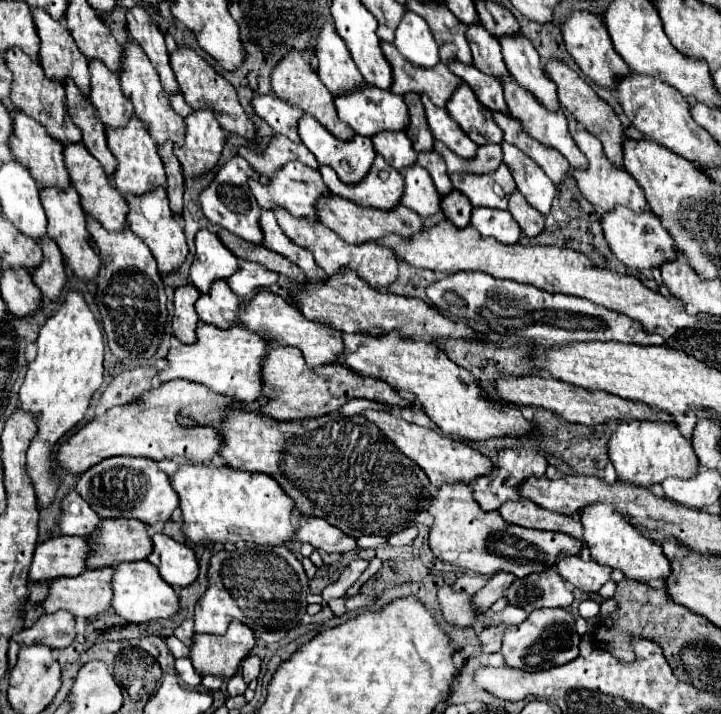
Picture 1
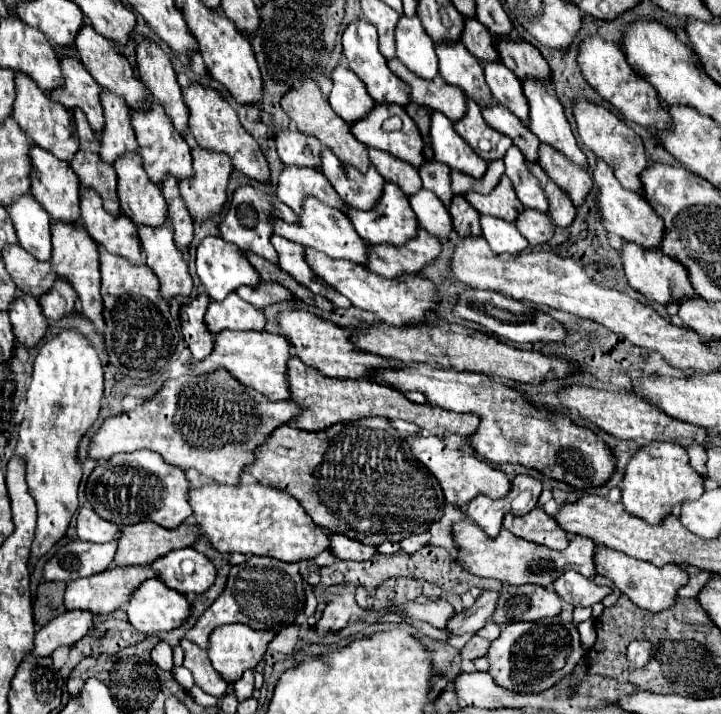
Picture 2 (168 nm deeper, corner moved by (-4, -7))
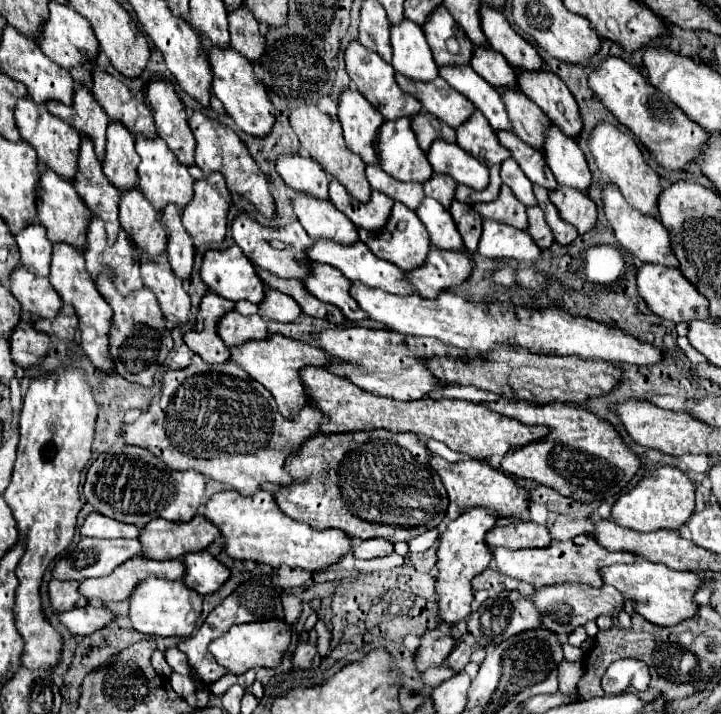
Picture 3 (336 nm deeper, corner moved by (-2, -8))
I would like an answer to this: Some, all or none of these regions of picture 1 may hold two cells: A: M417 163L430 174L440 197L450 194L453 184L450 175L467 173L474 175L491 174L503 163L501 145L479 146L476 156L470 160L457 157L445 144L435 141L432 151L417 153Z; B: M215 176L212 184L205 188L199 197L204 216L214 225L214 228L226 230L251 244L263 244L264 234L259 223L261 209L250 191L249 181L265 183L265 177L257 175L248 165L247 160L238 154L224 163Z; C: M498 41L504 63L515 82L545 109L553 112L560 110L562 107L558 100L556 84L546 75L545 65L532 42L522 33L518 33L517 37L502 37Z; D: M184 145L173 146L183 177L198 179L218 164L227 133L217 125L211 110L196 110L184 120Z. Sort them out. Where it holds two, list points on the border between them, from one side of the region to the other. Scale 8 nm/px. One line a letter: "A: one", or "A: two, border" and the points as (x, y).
A: two, border (433, 148), (441, 155), (449, 175)
B: one
C: one
D: one

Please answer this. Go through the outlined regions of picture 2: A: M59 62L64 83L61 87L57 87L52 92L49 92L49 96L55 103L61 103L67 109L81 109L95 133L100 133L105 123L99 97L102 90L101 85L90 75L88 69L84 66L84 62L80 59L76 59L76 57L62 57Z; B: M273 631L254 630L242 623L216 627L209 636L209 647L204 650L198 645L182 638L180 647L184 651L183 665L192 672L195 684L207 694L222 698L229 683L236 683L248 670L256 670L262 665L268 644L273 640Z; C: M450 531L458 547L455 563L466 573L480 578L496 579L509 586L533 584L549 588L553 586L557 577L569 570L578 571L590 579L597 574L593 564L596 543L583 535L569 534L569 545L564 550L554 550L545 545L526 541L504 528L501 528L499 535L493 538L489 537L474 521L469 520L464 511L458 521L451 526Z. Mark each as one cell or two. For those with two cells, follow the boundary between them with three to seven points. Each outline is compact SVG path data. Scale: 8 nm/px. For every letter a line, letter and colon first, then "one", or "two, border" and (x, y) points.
A: one
B: two, border (207, 650), (206, 653), (211, 666), (228, 683)
C: one

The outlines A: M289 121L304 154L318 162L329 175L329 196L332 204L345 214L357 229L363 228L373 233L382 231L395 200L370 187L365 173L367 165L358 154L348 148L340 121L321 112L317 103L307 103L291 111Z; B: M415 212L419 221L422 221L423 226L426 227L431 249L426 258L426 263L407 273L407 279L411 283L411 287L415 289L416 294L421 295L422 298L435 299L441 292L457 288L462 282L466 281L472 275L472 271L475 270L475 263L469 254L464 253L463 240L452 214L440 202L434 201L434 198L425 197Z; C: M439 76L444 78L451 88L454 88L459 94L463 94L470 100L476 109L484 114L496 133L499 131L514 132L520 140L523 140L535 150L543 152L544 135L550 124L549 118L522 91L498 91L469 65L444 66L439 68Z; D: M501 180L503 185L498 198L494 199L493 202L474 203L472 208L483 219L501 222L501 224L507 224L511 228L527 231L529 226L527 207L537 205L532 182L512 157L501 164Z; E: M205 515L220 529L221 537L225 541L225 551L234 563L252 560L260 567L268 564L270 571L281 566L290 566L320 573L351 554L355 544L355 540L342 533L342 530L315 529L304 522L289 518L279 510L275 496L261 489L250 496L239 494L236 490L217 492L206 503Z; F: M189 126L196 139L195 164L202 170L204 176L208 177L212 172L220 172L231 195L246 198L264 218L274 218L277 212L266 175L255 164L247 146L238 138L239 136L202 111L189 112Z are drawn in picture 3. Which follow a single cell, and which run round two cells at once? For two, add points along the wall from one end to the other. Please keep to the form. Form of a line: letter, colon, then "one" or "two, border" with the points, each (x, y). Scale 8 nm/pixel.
A: two, border (330, 178), (334, 178), (349, 193), (362, 202), (369, 200), (373, 190)
B: two, border (431, 247), (435, 246), (440, 249), (463, 253)
C: two, border (501, 91), (501, 99), (511, 130)
D: two, border (503, 185), (514, 196), (527, 206)
E: one
F: one

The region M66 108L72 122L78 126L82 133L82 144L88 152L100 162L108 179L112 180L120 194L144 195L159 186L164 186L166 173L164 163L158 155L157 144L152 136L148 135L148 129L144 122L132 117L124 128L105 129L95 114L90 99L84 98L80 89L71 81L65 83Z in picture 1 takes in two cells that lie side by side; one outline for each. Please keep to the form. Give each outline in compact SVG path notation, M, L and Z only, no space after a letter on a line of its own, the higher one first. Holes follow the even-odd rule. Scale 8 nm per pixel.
M71 81L65 83L66 108L72 122L82 133L82 144L100 162L108 179L113 179L117 161L107 145L106 131L95 114L90 99L84 98L80 89Z
M132 117L124 128L107 128L107 145L117 161L117 168L113 174L112 185L120 194L144 195L159 186L164 186L166 173L164 163L158 155L157 144L152 136L148 135L148 129L144 122Z

